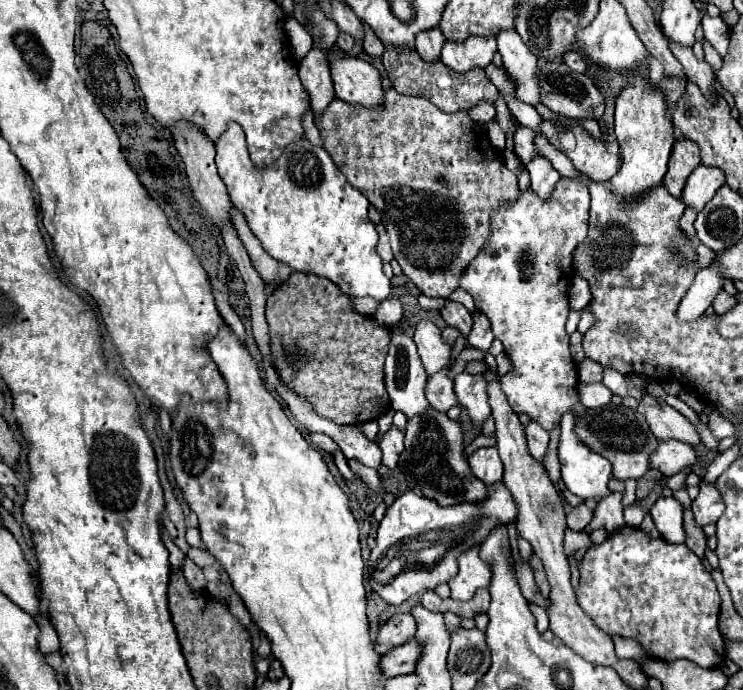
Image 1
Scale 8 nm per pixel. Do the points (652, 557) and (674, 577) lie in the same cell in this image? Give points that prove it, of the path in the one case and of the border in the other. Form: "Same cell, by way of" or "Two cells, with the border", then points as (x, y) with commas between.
Same cell, by way of (666, 569)

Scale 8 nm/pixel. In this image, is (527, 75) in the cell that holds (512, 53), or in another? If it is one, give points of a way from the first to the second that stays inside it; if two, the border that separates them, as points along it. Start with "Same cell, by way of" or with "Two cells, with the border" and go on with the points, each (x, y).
Same cell, by way of (516, 67)

